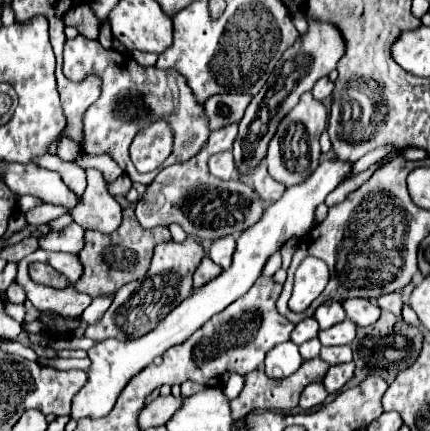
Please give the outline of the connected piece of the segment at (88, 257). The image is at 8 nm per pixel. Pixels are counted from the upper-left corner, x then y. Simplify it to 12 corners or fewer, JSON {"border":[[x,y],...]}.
{"border":[[131,208],[115,232],[87,230],[77,290],[113,296],[147,274],[167,228]]}

